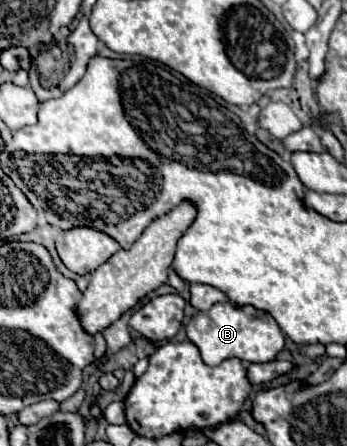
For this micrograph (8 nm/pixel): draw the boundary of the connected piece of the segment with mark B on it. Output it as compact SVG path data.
M219 302L207 312L197 312L187 324L187 338L199 348L207 366L217 366L227 358L239 358L243 362L271 362L285 344L285 336L273 316L255 310L253 306L235 308L231 302Z

